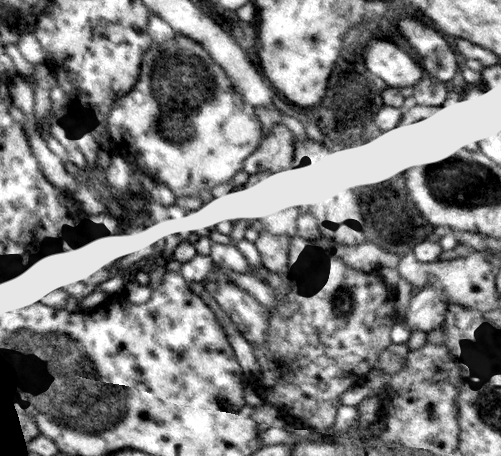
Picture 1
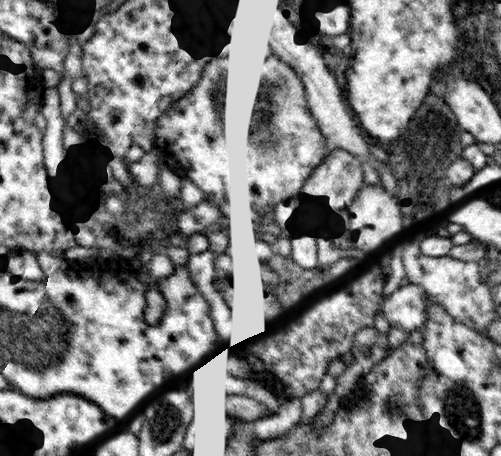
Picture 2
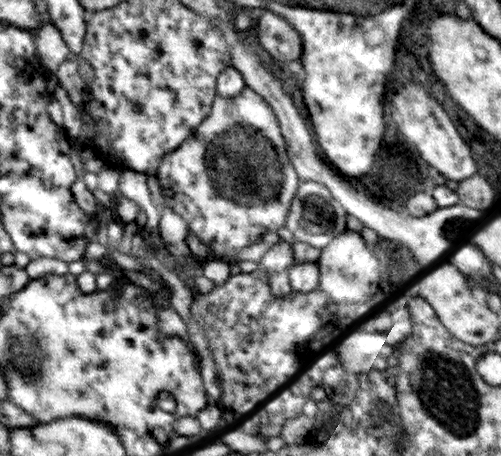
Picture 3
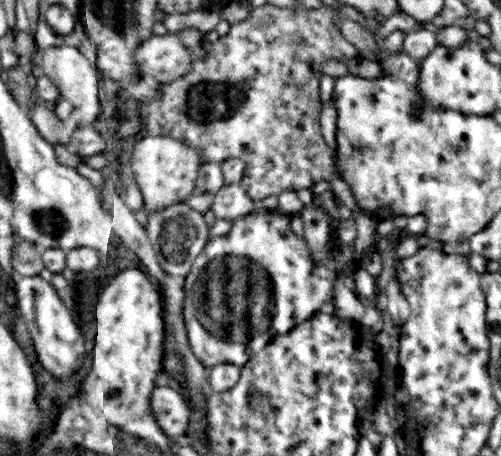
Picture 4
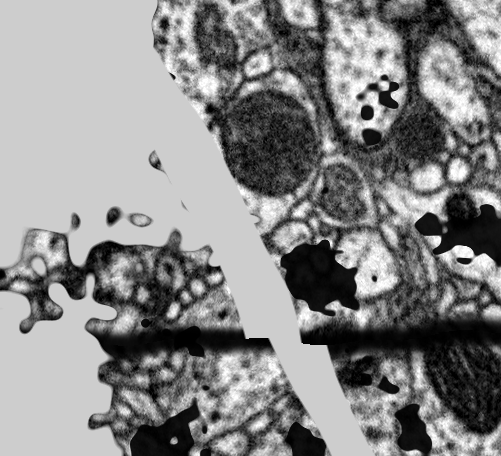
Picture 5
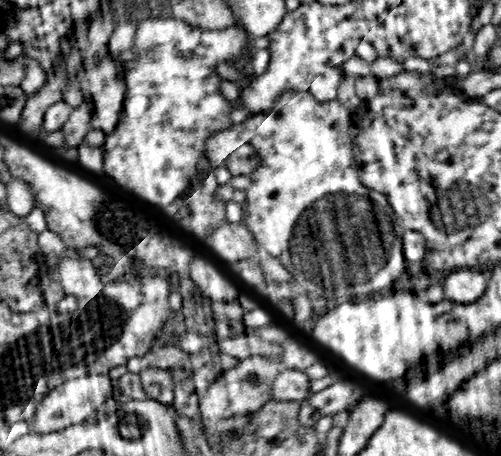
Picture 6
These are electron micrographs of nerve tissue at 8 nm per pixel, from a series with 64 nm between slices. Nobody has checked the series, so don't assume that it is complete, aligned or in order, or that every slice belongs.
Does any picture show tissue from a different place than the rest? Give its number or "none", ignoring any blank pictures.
none

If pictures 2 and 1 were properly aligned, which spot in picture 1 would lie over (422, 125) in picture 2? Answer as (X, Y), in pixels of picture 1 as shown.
(339, 86)

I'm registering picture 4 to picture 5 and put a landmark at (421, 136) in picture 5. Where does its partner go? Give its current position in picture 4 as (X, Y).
(88, 299)

